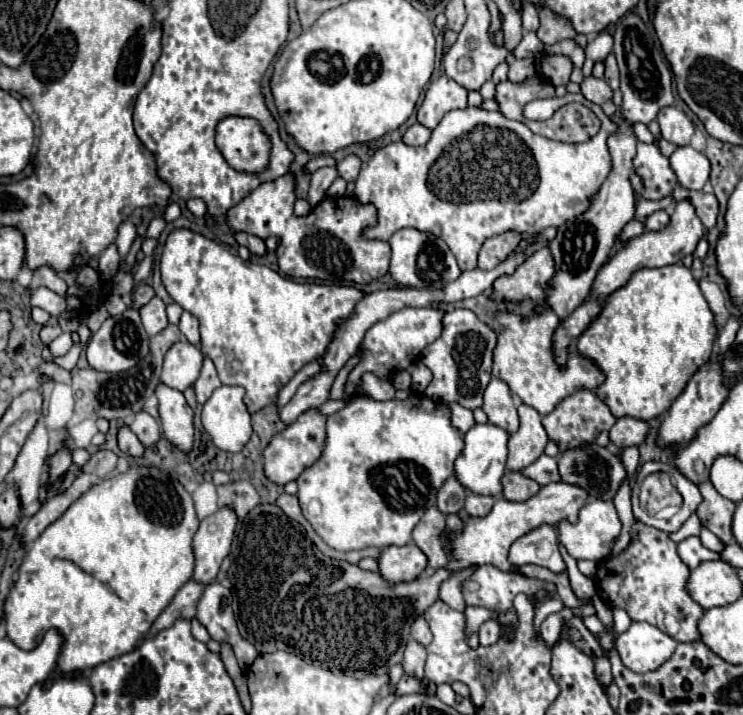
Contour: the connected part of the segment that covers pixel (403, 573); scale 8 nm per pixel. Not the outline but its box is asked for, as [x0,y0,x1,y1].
[377,544,427,584]

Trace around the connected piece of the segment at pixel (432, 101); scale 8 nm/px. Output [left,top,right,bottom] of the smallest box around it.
[417,76,467,130]

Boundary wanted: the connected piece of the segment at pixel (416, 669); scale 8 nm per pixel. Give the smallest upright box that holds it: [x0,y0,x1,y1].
[403,640,425,678]

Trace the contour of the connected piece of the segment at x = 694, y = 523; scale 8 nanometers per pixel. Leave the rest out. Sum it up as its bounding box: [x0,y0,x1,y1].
[671,514,701,542]

